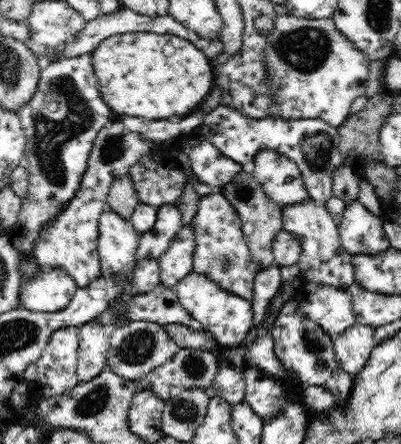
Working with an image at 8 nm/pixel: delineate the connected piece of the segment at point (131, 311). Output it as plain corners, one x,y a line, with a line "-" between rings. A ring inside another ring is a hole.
162,284
146,294
134,294
126,309
130,321
146,320
161,325
180,323
195,329
203,328
202,323
184,309
176,291

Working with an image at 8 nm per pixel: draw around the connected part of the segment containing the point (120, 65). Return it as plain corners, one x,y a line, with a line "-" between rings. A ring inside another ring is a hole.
145,32
114,34
92,52
92,67
104,101
118,116
128,114
152,121
190,114
204,102
214,86
210,60
188,39

